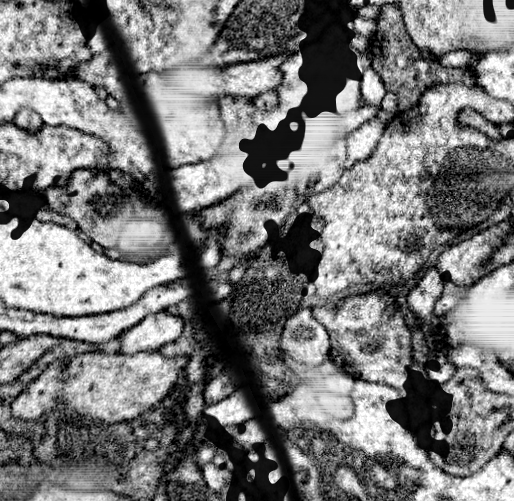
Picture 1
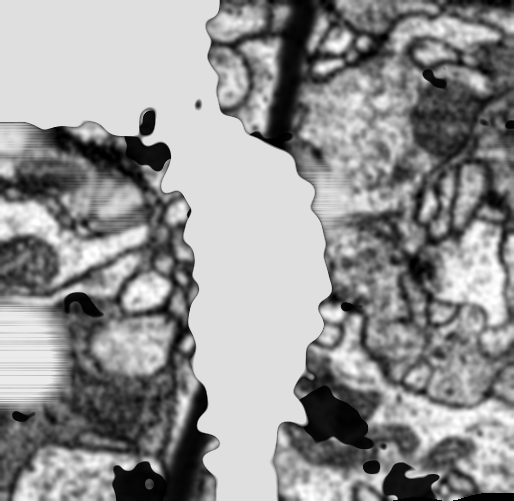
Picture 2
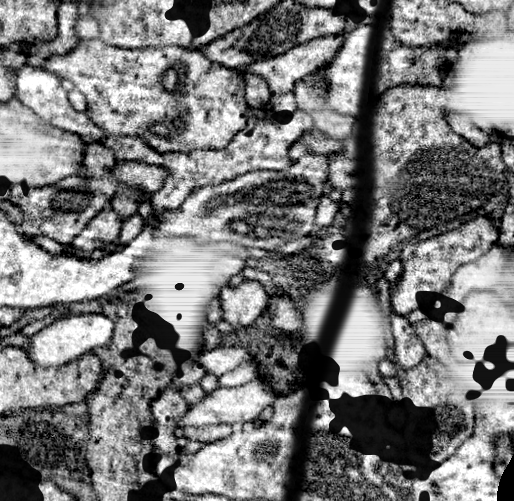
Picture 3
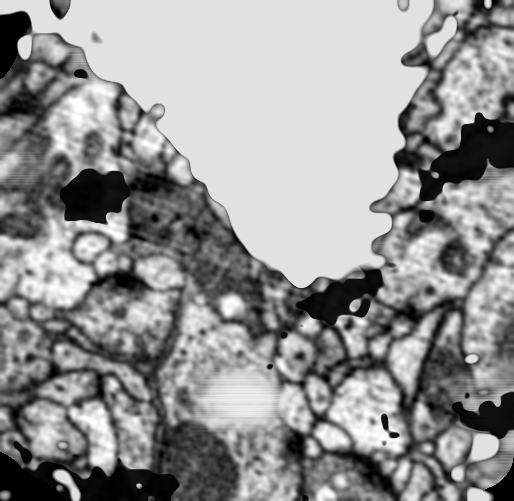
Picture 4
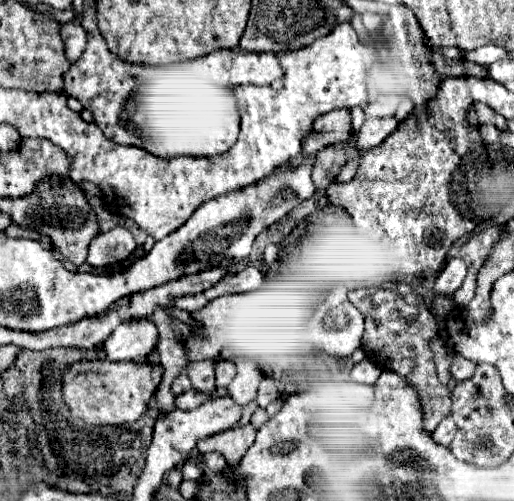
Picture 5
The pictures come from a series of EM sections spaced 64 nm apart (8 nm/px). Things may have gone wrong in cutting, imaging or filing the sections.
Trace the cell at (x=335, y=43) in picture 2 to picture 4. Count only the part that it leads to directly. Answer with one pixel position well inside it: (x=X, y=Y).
(x=319, y=395)

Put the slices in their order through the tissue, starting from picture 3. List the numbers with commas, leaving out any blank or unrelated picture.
3, 4, 1, 5, 2

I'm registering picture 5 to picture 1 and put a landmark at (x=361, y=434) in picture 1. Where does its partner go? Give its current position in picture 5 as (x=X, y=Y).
(x=382, y=426)

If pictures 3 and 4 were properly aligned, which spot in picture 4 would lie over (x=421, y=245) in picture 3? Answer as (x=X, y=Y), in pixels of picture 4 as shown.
(x=152, y=427)

